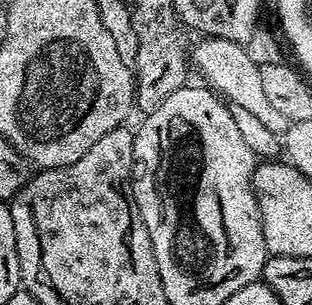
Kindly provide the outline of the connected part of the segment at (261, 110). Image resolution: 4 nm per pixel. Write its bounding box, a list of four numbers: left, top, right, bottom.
[194,38,290,136]

